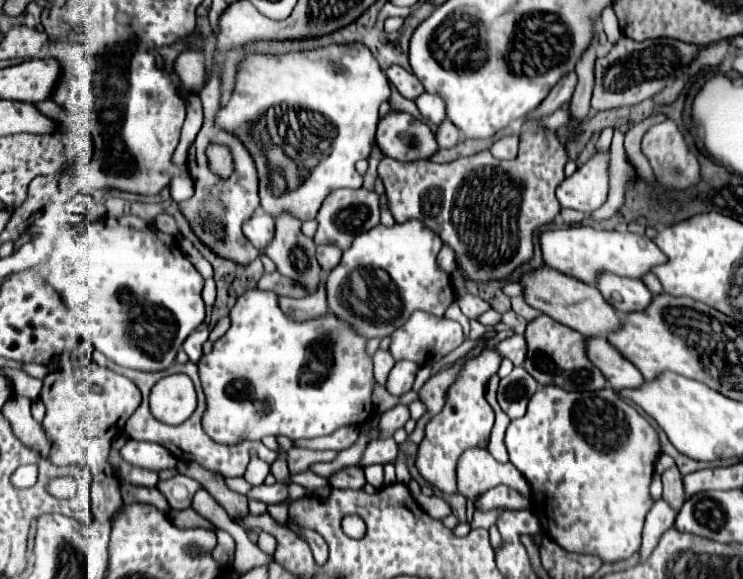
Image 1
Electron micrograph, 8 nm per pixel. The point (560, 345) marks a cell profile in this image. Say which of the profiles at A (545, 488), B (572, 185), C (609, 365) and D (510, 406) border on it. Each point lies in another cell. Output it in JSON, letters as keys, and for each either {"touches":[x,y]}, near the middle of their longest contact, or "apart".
{"A":{"touches":[572,390]},"B":"apart","C":{"touches":[594,363]},"D":{"touches":[530,375]}}

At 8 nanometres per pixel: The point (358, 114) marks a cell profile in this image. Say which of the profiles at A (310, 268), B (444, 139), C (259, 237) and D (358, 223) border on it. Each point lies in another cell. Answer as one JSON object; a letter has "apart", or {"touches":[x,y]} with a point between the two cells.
{"A":{"touches":[291,213]},"B":"apart","C":{"touches":[267,212]},"D":{"touches":[331,192]}}

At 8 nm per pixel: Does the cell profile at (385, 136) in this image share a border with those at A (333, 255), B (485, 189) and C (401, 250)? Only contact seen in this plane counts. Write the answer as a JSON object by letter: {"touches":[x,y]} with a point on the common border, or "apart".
{"A":"apart","B":{"touches":[406,162]},"C":"apart"}

